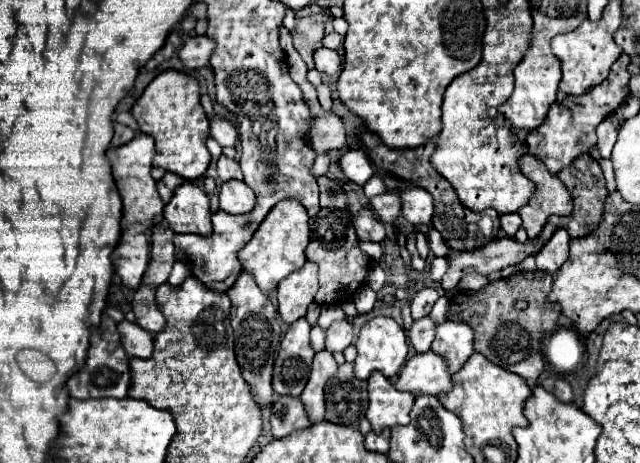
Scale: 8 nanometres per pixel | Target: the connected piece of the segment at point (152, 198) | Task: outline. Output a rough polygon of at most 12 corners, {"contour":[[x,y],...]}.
{"contour":[[149,135],[107,151],[123,201],[115,275],[133,291],[163,221]]}

